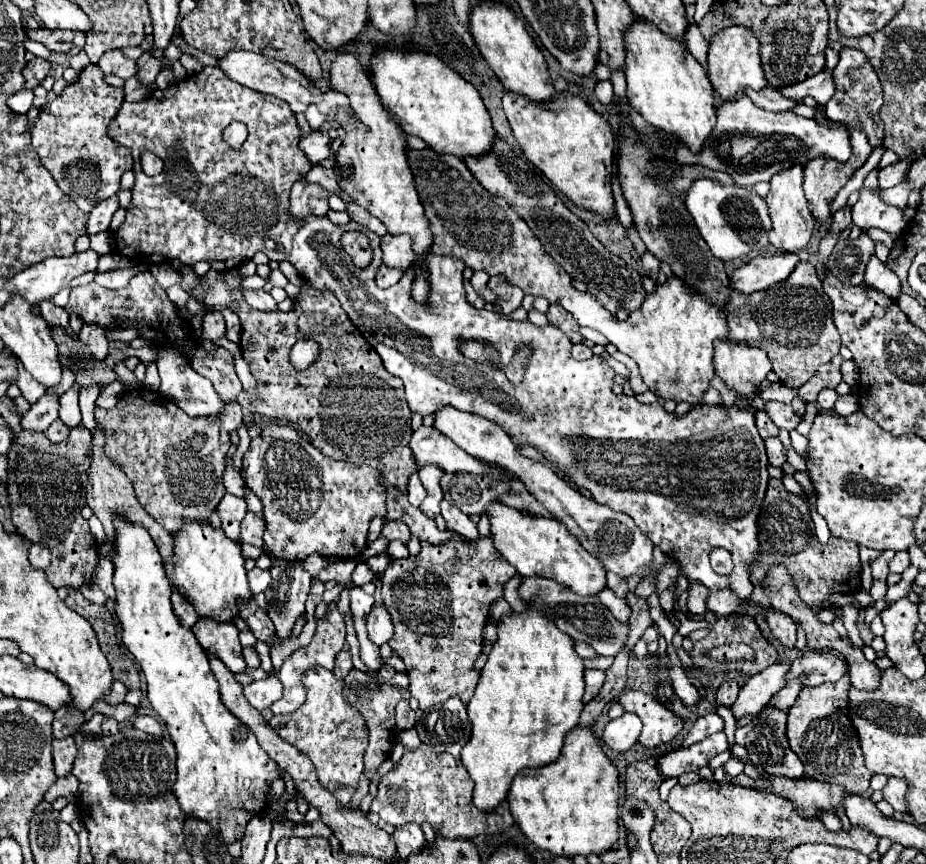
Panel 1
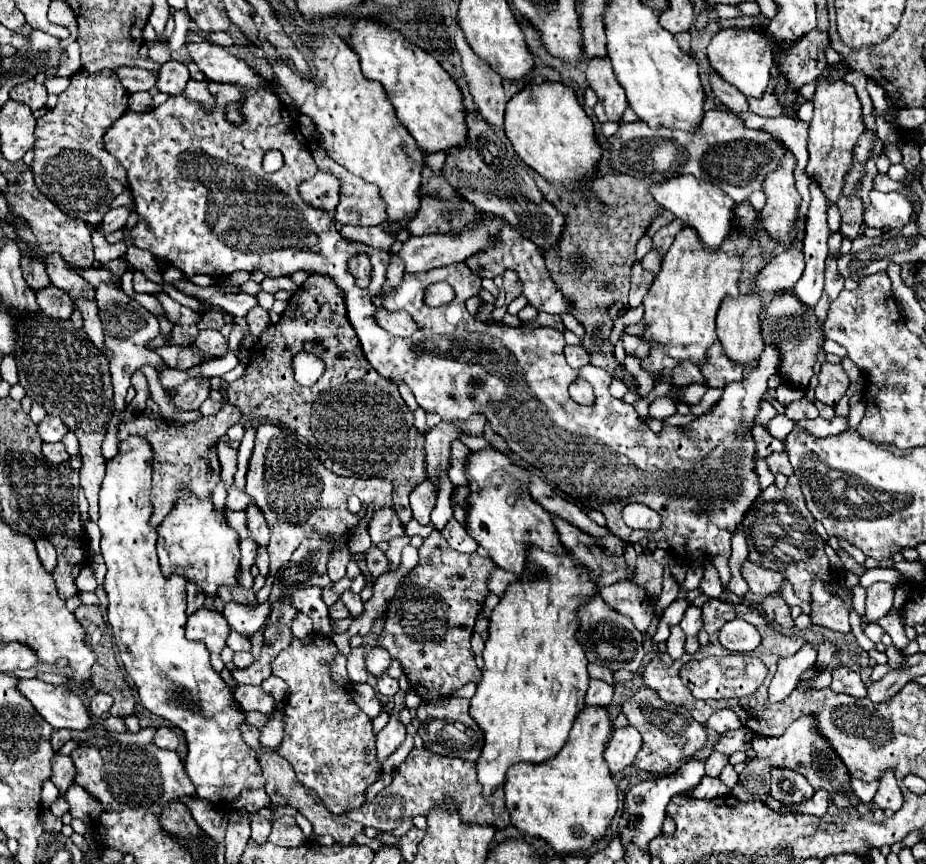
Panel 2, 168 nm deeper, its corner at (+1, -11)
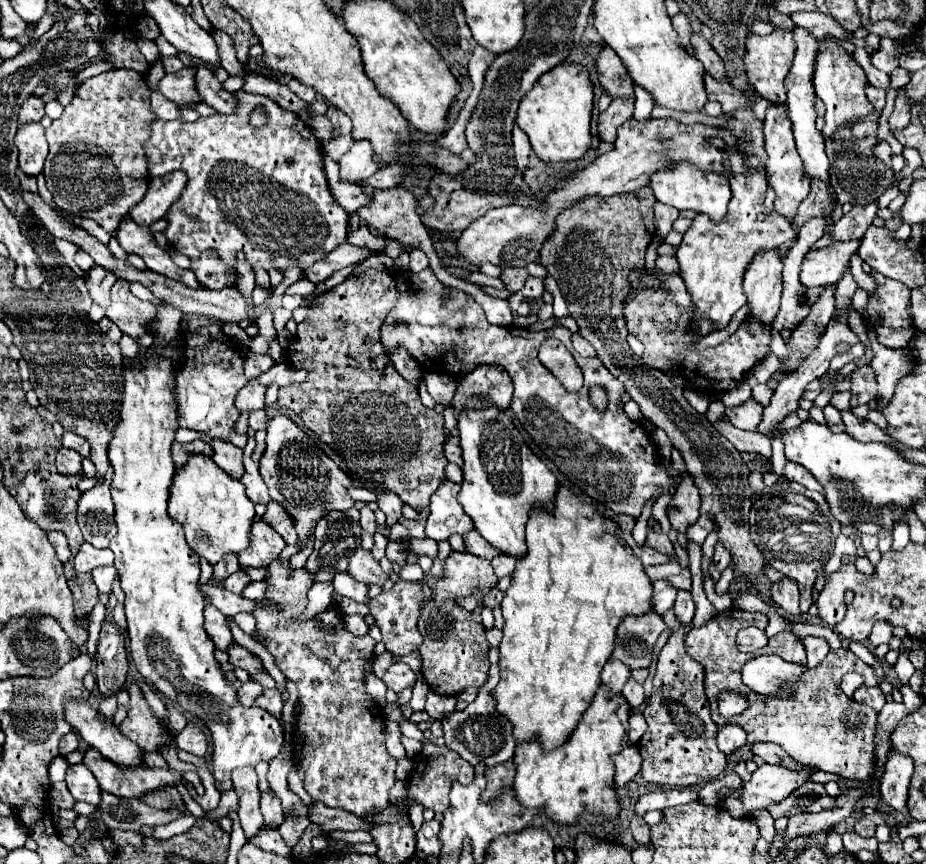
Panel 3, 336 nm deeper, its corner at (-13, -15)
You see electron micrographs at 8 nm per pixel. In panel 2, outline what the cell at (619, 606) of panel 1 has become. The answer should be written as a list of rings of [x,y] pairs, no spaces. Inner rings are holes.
[[[616,582],[612,586],[600,588],[600,596],[610,608],[622,616],[628,616],[640,632],[648,630],[654,618],[654,604],[648,602],[648,596],[642,588],[634,586],[632,582]]]

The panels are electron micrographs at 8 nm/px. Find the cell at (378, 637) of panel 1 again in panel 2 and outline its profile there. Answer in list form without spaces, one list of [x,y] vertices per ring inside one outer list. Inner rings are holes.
[[[374,644],[374,646],[368,648],[366,668],[368,668],[368,672],[372,672],[374,676],[382,676],[384,670],[390,666],[390,662],[392,662],[392,658],[390,658],[390,654],[388,654],[386,648],[380,648],[378,644]]]

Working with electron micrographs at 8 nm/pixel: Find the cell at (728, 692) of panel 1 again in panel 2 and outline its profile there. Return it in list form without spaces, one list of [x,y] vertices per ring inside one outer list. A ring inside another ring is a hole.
[[[724,708],[724,710],[714,712],[714,714],[708,718],[708,726],[710,726],[710,728],[714,728],[718,734],[722,734],[722,732],[726,732],[726,730],[742,728],[742,724],[740,724],[740,720],[738,720],[736,712],[732,712],[730,708],[728,708],[728,710]]]

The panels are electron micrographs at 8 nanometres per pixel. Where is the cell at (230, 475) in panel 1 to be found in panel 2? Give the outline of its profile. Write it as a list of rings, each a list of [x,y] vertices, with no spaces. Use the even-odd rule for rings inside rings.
[[[222,442],[218,444],[218,456],[222,464],[222,482],[226,484],[226,490],[230,490],[236,472],[236,450],[230,448],[226,442]]]

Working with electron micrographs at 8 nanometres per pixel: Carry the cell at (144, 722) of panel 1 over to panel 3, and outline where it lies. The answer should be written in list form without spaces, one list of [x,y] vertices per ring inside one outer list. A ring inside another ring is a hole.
[[[186,724],[186,728],[178,734],[176,742],[178,742],[178,748],[182,748],[194,756],[204,756],[208,750],[206,734],[196,724]]]

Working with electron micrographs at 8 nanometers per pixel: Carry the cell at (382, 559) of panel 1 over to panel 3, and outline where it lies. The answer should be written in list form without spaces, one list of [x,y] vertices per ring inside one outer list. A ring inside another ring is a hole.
[[[416,518],[416,520],[406,520],[404,526],[408,528],[410,536],[414,536],[414,538],[422,538],[422,536],[424,536],[424,522],[426,522],[426,520]]]

